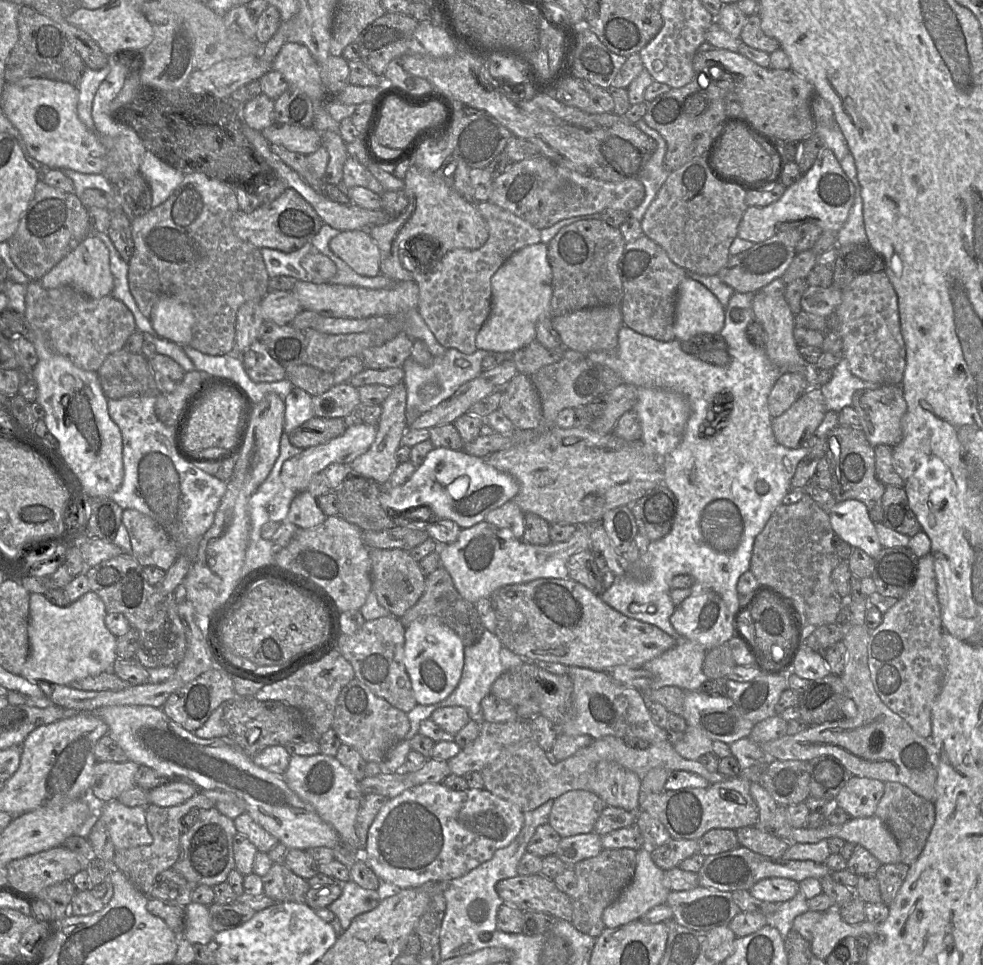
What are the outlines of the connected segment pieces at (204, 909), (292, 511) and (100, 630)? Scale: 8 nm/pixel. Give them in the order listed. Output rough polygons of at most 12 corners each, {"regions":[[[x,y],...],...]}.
{"regions":[[[192,901],[185,907],[179,937],[207,944],[215,933],[208,906]],[[307,490],[294,497],[288,520],[299,529],[326,517]],[[92,591],[29,598],[20,675],[68,686],[112,672],[116,637]]]}

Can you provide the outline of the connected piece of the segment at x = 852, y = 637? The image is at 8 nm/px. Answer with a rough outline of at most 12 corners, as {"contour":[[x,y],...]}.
{"contour":[[847,628],[840,677],[856,715],[765,742],[769,759],[832,756],[934,803],[939,769],[876,693],[869,629]]}

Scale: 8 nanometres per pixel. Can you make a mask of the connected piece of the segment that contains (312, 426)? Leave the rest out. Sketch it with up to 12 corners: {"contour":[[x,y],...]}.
{"contour":[[314,416],[288,434],[301,449],[341,436],[342,418]]}

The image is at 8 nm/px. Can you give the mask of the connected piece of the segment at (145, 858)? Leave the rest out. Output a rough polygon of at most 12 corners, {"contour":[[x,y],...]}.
{"contour":[[198,792],[145,807],[153,842],[115,849],[114,864],[149,896],[179,857],[181,819],[215,807]]}

